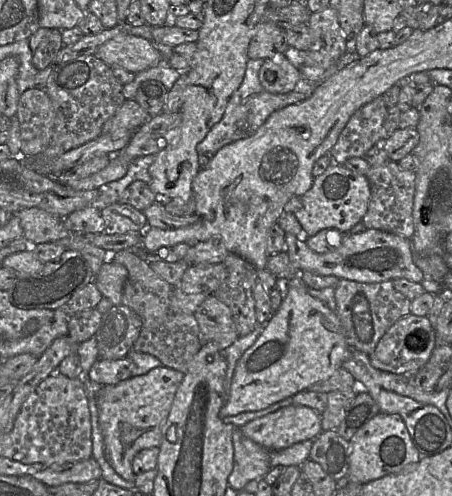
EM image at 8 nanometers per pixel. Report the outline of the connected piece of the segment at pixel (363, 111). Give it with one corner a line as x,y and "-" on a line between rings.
382,95
357,110
329,153
333,163
343,165
350,158
364,157
373,146
381,144
387,114

